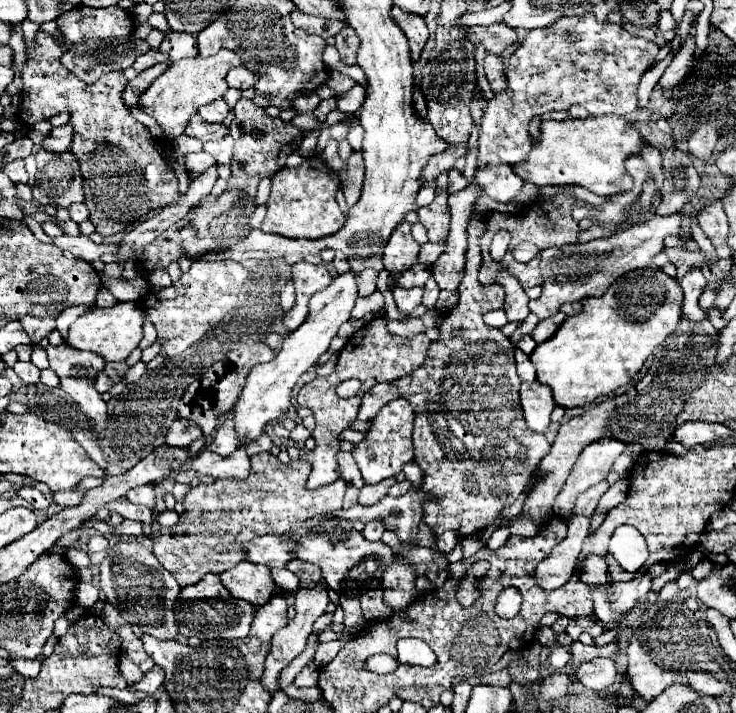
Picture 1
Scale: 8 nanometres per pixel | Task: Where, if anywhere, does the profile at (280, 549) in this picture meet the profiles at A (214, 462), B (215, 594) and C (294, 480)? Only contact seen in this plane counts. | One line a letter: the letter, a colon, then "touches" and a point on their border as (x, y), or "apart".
A: apart
B: apart
C: touches (252, 538)

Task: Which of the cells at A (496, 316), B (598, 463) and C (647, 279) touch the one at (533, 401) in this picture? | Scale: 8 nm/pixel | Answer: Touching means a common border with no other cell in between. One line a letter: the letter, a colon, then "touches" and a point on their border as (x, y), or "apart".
A: apart
B: apart
C: touches (549, 388)

